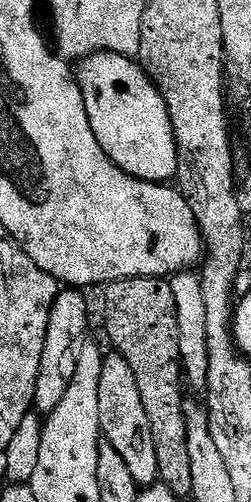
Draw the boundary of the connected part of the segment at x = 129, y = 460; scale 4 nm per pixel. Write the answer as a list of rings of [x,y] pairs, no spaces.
[[[115,354],[105,355],[102,378],[98,378],[98,418],[103,439],[126,461],[130,474],[134,474],[134,482],[138,486],[157,483],[160,471],[154,454],[154,434],[150,434],[150,418],[146,418],[146,409],[138,394],[138,381],[126,358]]]

